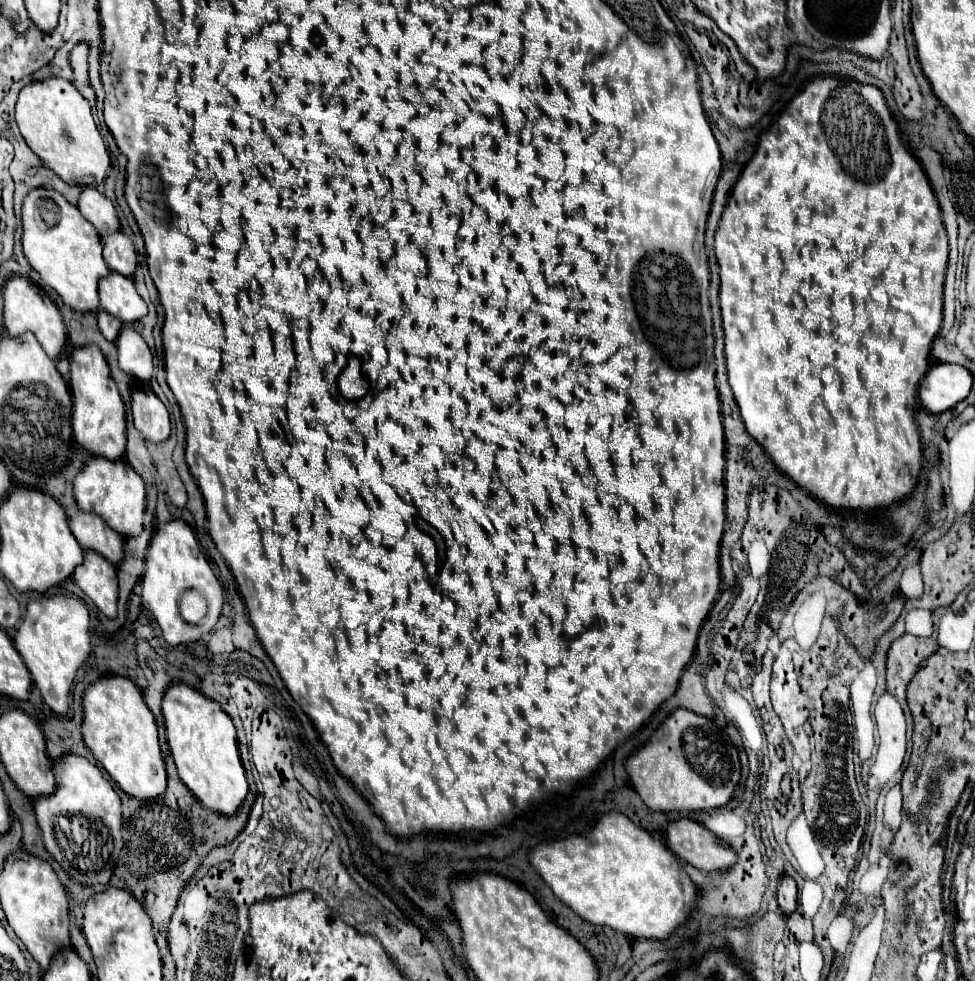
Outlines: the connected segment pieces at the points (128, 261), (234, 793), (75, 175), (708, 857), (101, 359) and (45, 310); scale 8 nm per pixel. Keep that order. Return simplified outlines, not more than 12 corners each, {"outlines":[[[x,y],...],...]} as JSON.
{"outlines":[[[122,231],[102,235],[112,271],[134,275],[136,249]],[[174,683],[166,737],[186,787],[234,815],[248,793],[220,703]],[[70,81],[28,83],[16,123],[58,177],[102,183],[110,165]],[[696,821],[664,827],[664,841],[704,873],[734,865],[734,851]],[[96,345],[70,353],[72,435],[126,449],[124,401]],[[26,277],[4,285],[4,329],[32,331],[50,359],[66,345],[56,303]]]}

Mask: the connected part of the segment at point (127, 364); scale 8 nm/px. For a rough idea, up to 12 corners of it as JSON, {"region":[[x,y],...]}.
{"region":[[132,325],[120,329],[120,369],[142,383],[152,377],[152,351]]}

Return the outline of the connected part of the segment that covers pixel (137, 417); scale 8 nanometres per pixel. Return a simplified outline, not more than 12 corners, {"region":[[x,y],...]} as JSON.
{"region":[[148,385],[132,389],[136,429],[162,443],[172,431],[170,413]]}

